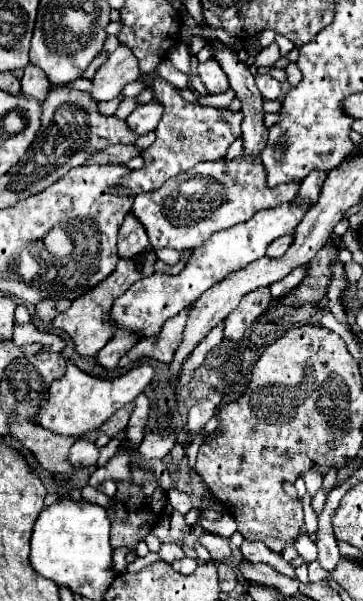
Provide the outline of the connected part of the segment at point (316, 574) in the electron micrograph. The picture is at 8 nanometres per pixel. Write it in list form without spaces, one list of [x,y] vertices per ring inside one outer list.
[[[315,560],[308,566],[308,578],[309,582],[318,582],[327,580],[330,577],[330,573],[323,570],[319,562]]]

